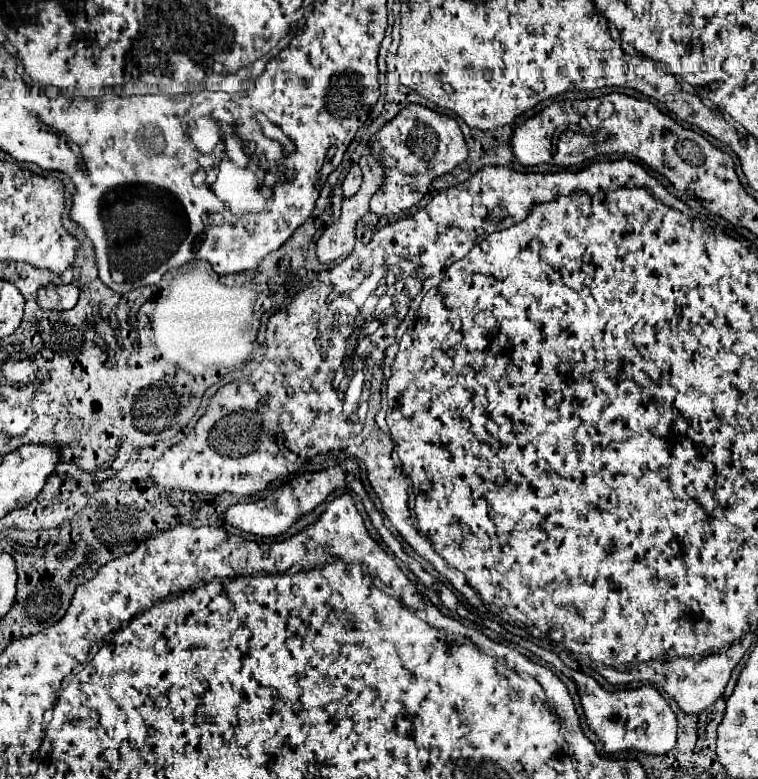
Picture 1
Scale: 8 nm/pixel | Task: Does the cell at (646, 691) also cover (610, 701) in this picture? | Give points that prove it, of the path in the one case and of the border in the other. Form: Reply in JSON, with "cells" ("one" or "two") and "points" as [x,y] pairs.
{"cells":"one","points":[[628,699]]}

